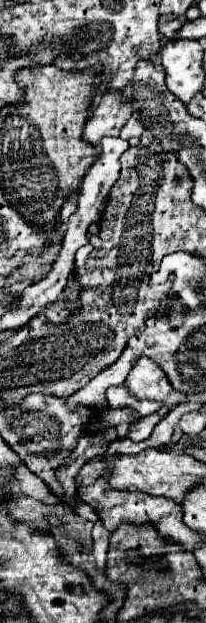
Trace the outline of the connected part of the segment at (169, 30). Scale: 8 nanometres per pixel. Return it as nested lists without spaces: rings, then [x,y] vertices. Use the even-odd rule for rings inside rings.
[[[178,19],[169,21],[163,25],[159,25],[159,33],[167,40],[173,40],[176,33],[181,29],[182,25],[183,24]]]

